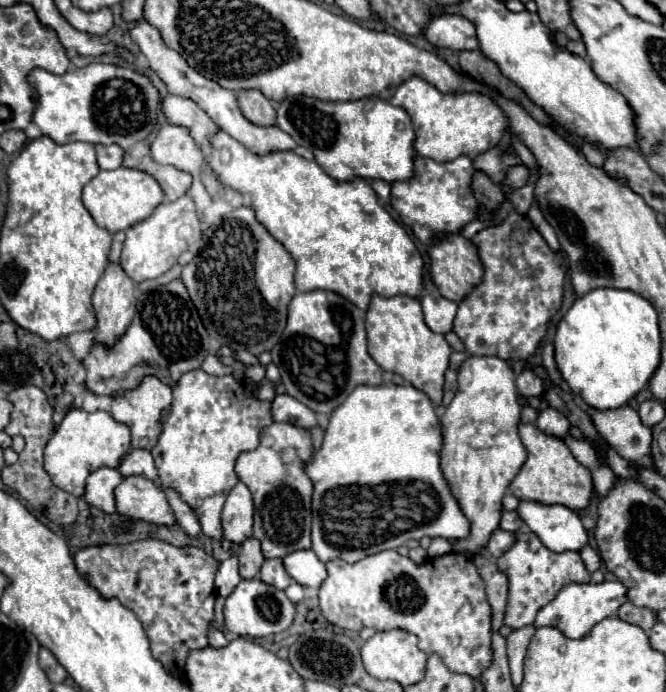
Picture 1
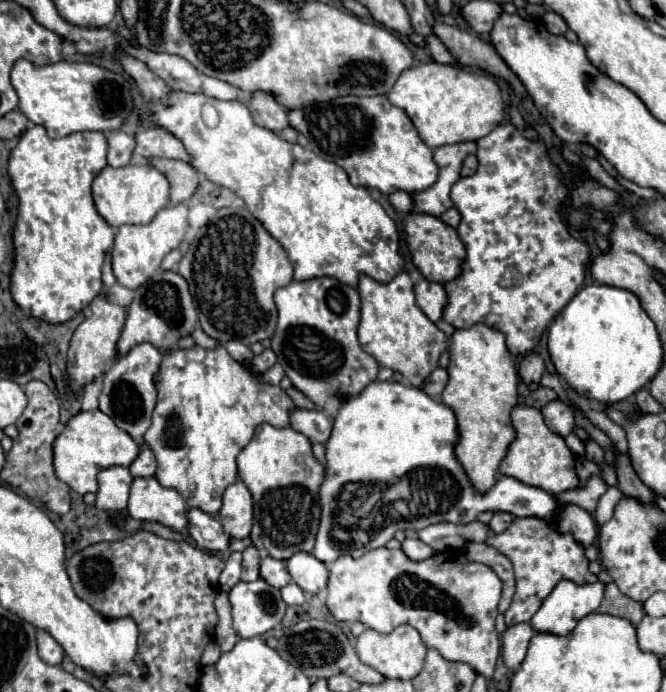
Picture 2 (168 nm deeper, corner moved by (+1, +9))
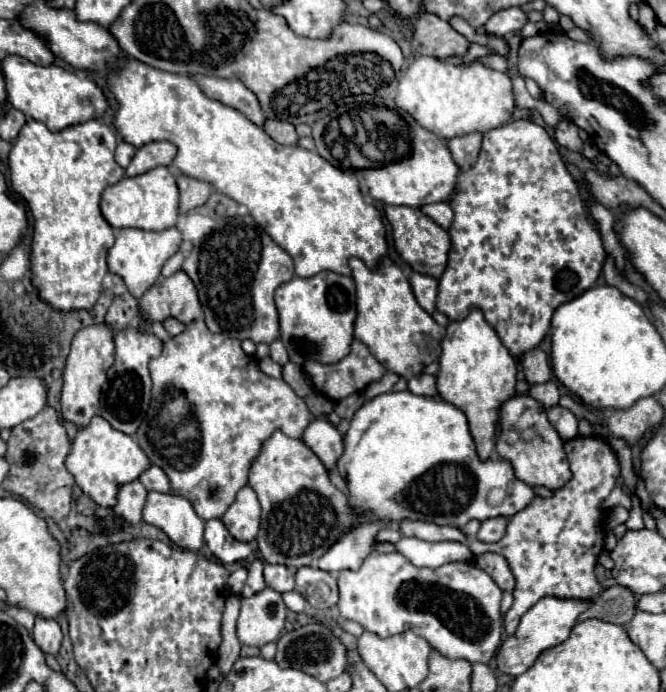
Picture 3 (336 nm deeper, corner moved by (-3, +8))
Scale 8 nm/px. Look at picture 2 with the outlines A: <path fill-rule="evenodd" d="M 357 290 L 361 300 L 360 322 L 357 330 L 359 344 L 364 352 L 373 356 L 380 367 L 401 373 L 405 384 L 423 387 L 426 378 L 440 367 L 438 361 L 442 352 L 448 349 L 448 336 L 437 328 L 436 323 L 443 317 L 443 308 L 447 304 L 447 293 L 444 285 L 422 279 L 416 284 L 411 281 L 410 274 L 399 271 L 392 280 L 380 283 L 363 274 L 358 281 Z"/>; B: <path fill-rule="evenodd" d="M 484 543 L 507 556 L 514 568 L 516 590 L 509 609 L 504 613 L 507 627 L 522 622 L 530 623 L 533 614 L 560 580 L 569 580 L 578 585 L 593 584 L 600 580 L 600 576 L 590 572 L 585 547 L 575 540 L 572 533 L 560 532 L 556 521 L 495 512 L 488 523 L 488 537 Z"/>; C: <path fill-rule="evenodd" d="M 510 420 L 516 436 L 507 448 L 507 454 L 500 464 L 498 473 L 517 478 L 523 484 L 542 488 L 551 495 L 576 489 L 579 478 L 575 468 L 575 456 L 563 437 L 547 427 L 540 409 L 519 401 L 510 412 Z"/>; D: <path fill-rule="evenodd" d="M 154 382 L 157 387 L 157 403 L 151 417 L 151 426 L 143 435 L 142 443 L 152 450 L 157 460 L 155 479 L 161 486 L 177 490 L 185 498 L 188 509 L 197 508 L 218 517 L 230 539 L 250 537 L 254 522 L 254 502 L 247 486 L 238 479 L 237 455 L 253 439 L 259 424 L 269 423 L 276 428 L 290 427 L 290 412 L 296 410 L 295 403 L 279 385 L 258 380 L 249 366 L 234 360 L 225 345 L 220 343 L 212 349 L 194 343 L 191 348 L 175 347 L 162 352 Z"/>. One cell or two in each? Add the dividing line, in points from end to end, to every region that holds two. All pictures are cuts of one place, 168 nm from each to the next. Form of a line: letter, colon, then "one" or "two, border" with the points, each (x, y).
A: two, border (414, 284), (413, 293), (416, 305), (435, 323)
B: two, border (514, 517), (502, 532), (488, 535)
C: one
D: two, border (237, 478), (221, 495), (218, 516)

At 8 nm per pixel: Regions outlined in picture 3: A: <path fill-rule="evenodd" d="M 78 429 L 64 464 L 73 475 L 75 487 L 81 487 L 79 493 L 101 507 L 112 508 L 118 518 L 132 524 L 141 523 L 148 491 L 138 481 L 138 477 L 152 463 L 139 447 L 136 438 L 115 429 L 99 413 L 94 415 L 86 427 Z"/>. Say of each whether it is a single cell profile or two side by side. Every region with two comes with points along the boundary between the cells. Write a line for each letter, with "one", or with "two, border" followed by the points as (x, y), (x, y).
A: two, border (137, 480), (133, 479), (124, 482), (116, 490), (115, 502), (112, 508)

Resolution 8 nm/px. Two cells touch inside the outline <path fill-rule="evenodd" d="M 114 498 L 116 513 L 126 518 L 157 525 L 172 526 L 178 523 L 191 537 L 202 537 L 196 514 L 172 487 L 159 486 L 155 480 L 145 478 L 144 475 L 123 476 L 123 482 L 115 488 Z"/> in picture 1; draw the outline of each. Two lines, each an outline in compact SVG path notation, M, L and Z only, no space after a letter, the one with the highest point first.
M144 475L123 476L114 498L116 513L126 518L157 525L177 523L161 486Z
M161 486L161 488L172 508L177 523L180 524L181 527L184 528L184 531L191 537L202 537L200 522L198 522L196 514L194 514L194 511L192 511L188 503L184 502L183 499L180 498L180 494L172 490L172 487Z

